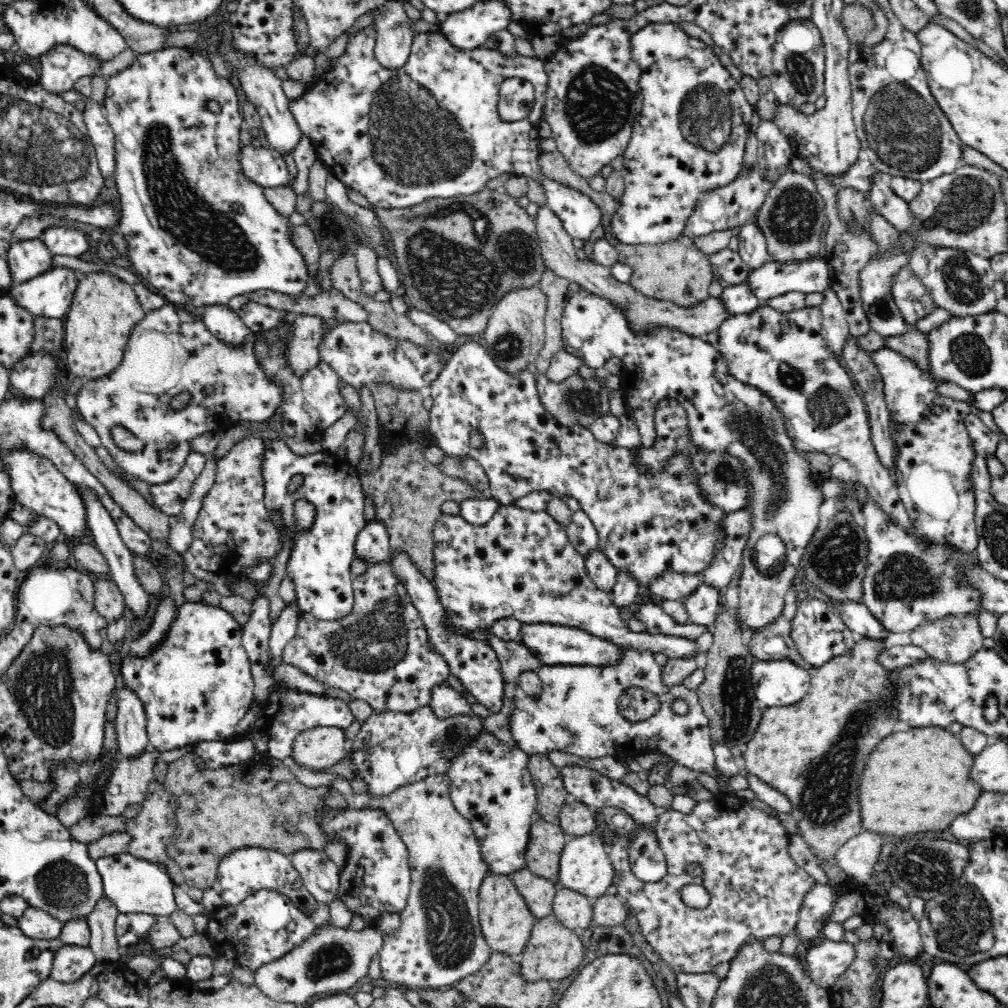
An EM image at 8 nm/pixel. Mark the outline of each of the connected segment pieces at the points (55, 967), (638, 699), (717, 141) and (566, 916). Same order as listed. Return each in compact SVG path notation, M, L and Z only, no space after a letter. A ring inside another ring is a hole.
M64 944L54 952L50 976L60 982L74 982L98 962L92 949Z
M629 688L619 700L622 716L630 722L648 720L657 713L660 705L658 696L642 688Z
M650 22L638 32L634 32L630 38L630 51L632 59L640 67L639 88L642 94L641 116L644 116L650 124L641 126L636 123L633 126L631 138L623 152L623 169L620 174L624 179L624 192L620 198L620 204L610 220L610 231L616 237L616 241L622 244L639 245L639 244L660 244L663 242L673 241L681 236L688 235L686 232L686 223L688 217L692 214L698 199L708 191L713 191L716 187L726 186L728 183L735 181L742 172L742 157L744 156L744 145L748 132L750 132L750 120L754 109L748 103L739 81L731 75L731 72L720 62L720 59L714 54L713 48L706 45L698 38L691 37L681 27L678 22Z
M557 886L554 912L557 919L570 930L590 930L594 925L594 904L589 897L570 888Z

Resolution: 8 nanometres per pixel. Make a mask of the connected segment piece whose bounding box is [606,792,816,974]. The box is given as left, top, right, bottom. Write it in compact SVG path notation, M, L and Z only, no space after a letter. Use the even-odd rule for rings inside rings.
M719 792L710 800L697 802L689 814L676 810L661 810L656 822L639 826L628 835L612 836L606 851L614 865L613 885L617 888L626 906L638 919L639 926L650 946L661 956L675 973L713 973L720 962L732 960L740 946L750 938L765 940L768 936L786 936L797 925L804 897L816 884L814 878L794 863L788 853L790 833L777 817L752 808L750 802L732 792ZM647 834L654 834L657 844L666 857L666 876L656 882L644 882L633 874L629 859L630 846L634 840ZM686 885L702 885L710 893L707 908L696 909L687 906L681 898L681 888Z

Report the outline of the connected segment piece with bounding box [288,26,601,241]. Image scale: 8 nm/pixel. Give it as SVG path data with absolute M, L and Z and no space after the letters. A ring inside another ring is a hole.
M370 26L356 33L348 40L344 54L337 58L337 65L331 71L322 73L300 98L288 100L288 109L290 109L290 113L294 116L294 122L298 123L302 134L312 139L319 161L323 162L329 172L336 178L339 178L344 185L352 188L352 190L356 190L356 192L360 192L364 198L367 198L371 205L382 207L383 209L400 209L414 206L414 204L420 204L420 202L424 202L426 198L428 198L428 200L432 200L432 198L450 198L450 196L458 196L458 194L468 194L468 196L472 196L480 192L482 188L486 186L488 180L492 180L492 178L496 178L501 174L524 175L527 178L539 180L543 184L544 190L546 191L547 204L550 210L562 221L563 227L566 229L568 235L573 239L588 240L588 238L592 236L592 232L601 224L601 212L598 206L592 202L590 197L556 181L548 178L544 179L544 175L538 173L538 170L540 170L540 167L538 167L539 158L541 156L539 126L542 120L541 116L545 107L547 93L548 79L545 71L545 62L538 60L535 56L525 56L518 52L516 52L516 54L504 54L503 52L498 52L486 46L484 43L482 46L476 46L476 48L470 48L470 50L458 48L451 44L440 30L416 33L413 36L410 56L406 64L397 69L385 68L377 59L374 29ZM520 79L528 80L534 86L535 105L531 113L524 120L504 122L500 119L500 115L498 115L499 87L502 85L502 82L506 80Z

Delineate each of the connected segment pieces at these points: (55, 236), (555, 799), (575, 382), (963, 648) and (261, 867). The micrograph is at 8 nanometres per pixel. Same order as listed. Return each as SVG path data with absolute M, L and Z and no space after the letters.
M50 226L43 230L39 239L52 254L77 258L86 253L91 245L88 234L72 226Z
M547 754L531 755L528 769L537 791L538 817L557 823L567 797L561 772L552 765Z
M537 370L532 375L534 375L534 380L536 380L536 389L538 389L540 403L544 405L544 409L548 411L548 414L555 418L557 426L561 428L580 426L588 430L598 418L610 413L608 391L600 385L598 378L586 380L581 375L576 374L569 376L562 382L552 382L548 378L547 373L542 374Z
M944 617L924 623L909 634L912 644L924 649L928 656L946 663L965 663L982 649L978 617Z
M246 847L230 852L222 858L217 870L217 888L224 905L242 904L251 894L266 889L286 895L305 916L312 916L318 908L315 896L306 890L300 873L291 863L290 856L264 848Z

